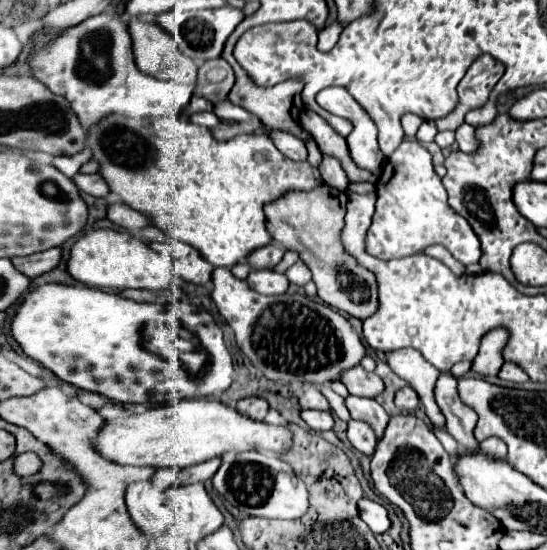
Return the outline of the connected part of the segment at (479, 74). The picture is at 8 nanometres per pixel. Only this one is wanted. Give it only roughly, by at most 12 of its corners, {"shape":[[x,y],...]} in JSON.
{"shape":[[479,56],[457,86],[459,104],[437,128],[457,128],[487,102],[505,66]]}

